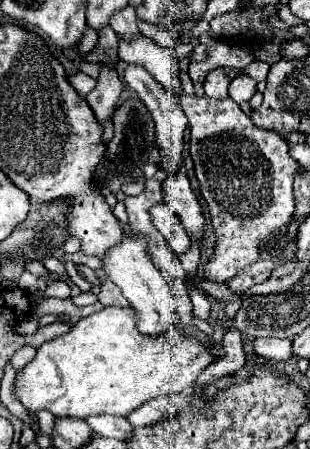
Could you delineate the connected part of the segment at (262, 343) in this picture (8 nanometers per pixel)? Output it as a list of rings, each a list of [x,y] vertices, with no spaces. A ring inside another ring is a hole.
[[[256,338],[252,342],[252,350],[254,350],[254,354],[258,354],[274,364],[288,362],[294,356],[292,340],[288,340],[288,338]]]

